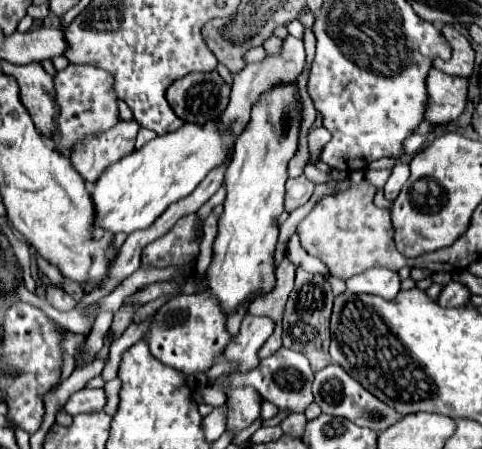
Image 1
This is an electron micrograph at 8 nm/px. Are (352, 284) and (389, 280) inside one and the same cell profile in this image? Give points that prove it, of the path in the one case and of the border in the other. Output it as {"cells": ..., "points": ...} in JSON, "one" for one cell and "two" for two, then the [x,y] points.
{"cells":"one","points":[[371,288]]}

